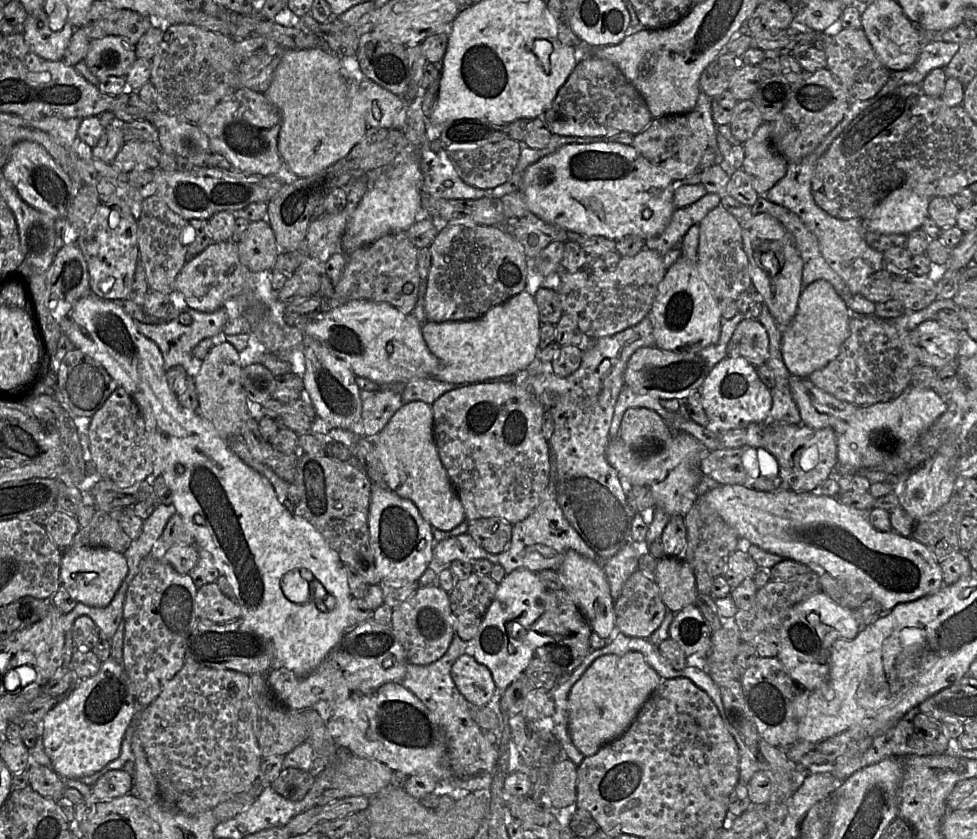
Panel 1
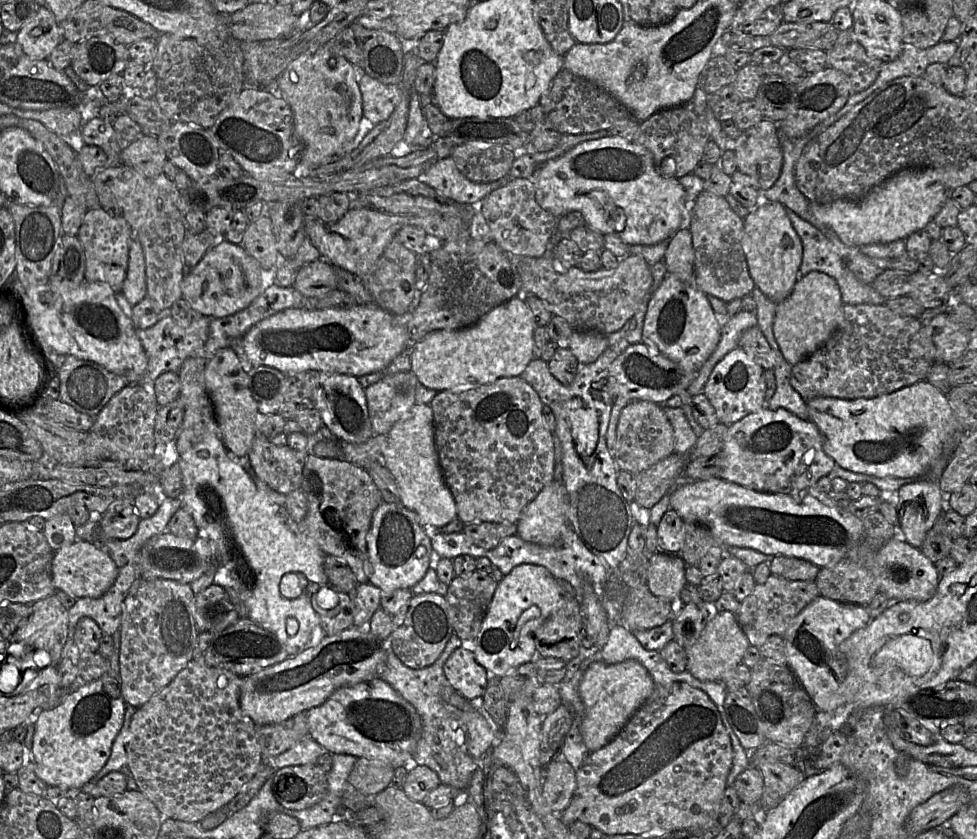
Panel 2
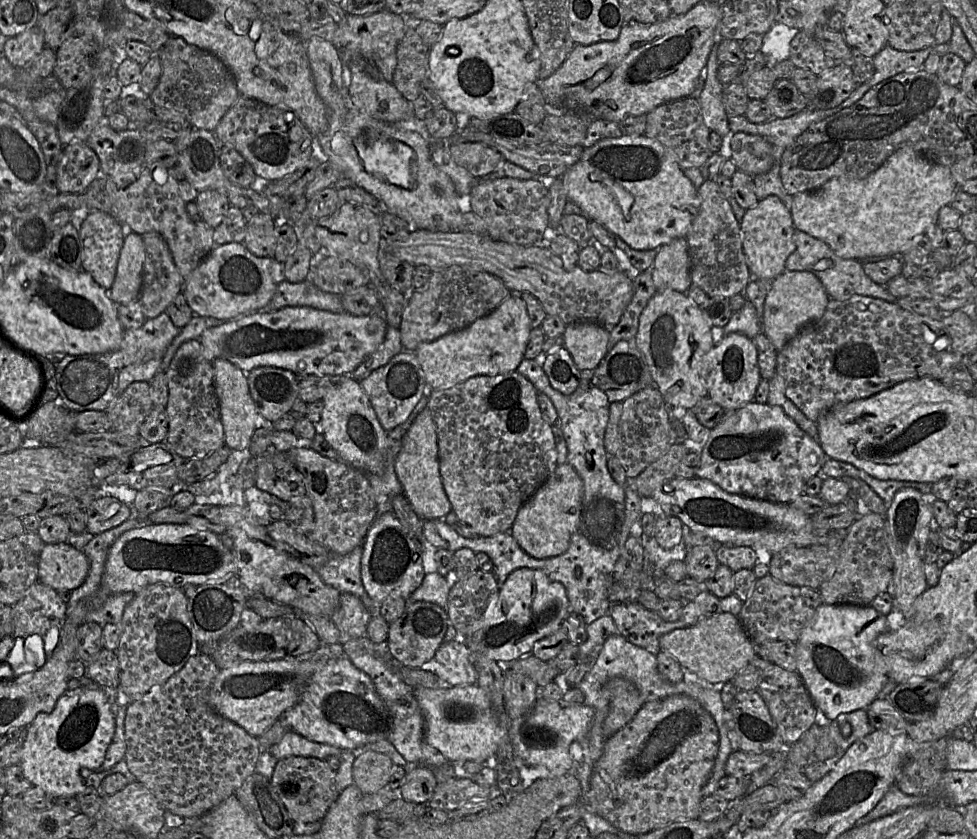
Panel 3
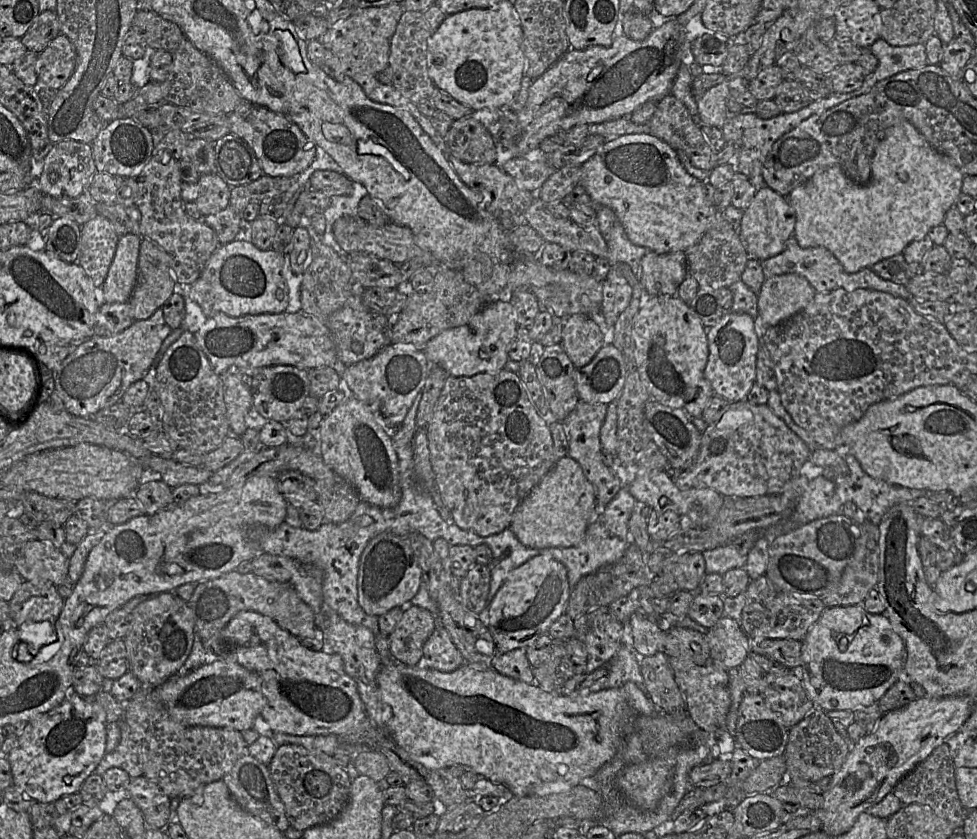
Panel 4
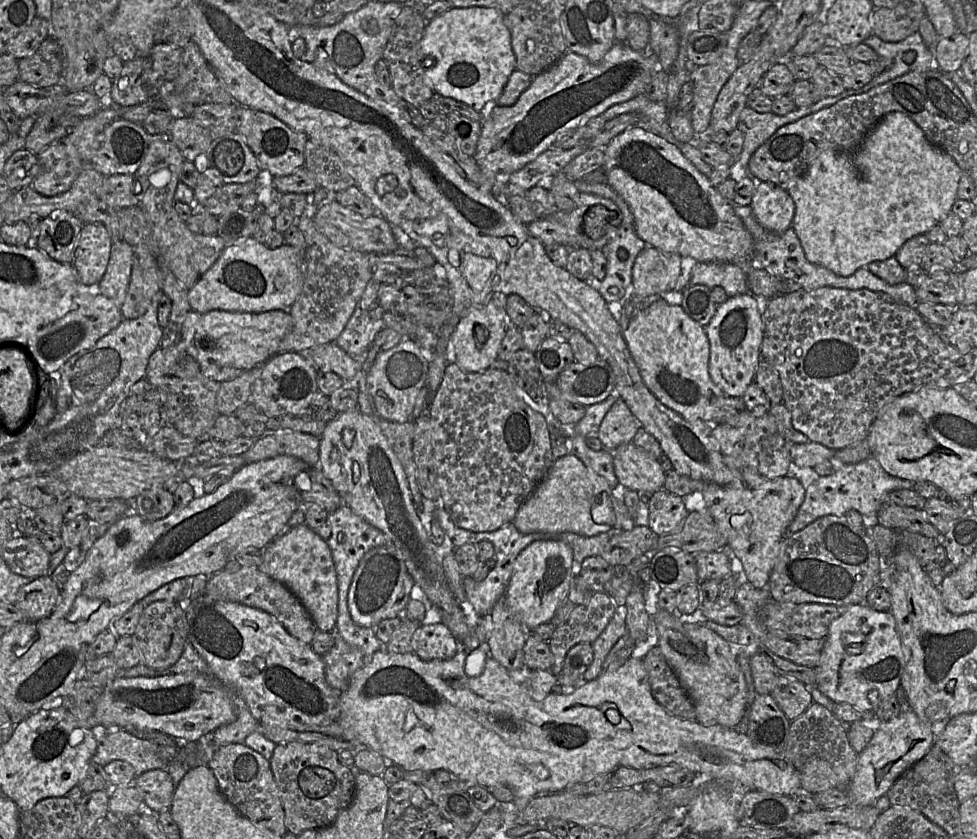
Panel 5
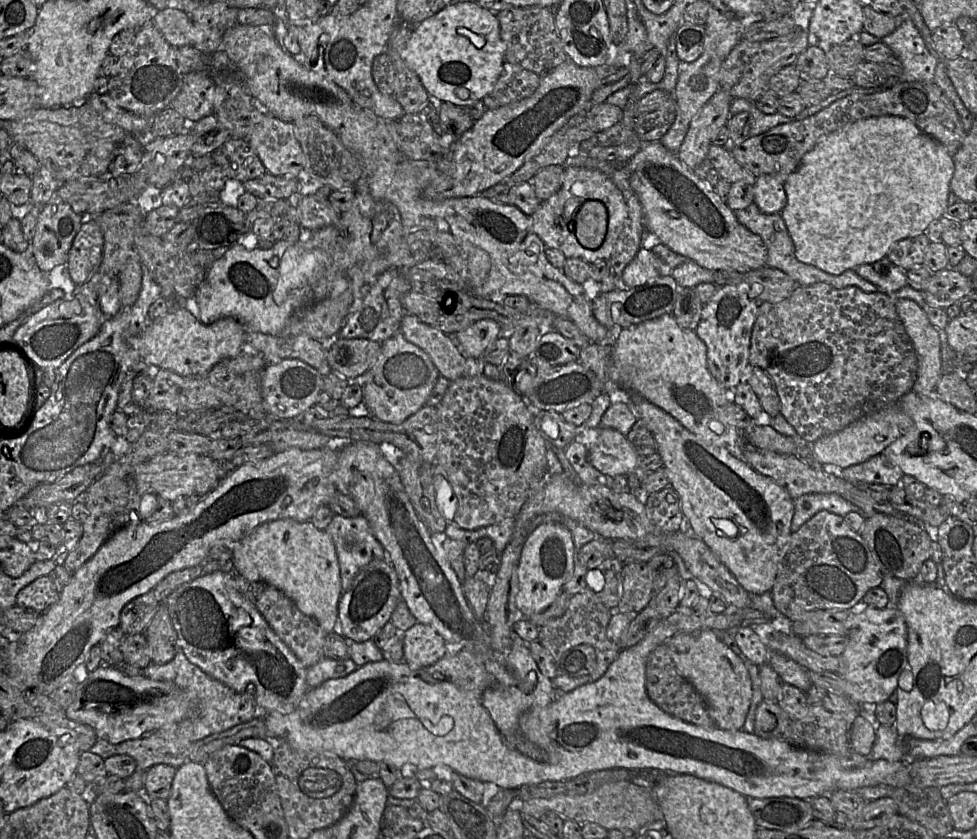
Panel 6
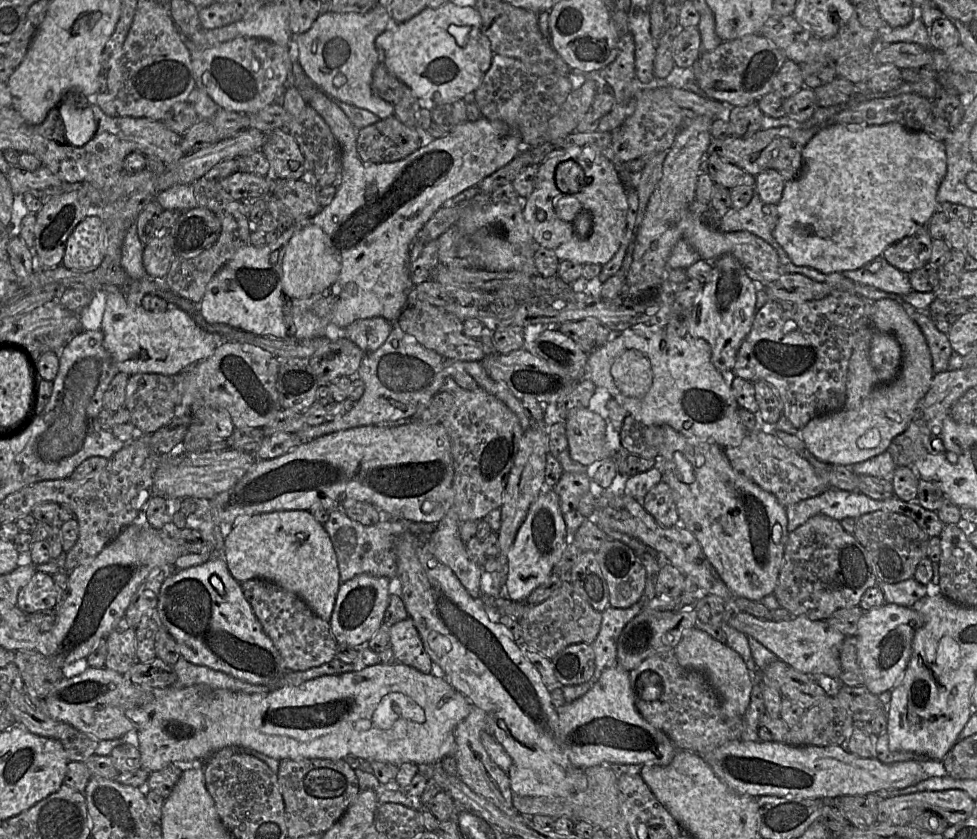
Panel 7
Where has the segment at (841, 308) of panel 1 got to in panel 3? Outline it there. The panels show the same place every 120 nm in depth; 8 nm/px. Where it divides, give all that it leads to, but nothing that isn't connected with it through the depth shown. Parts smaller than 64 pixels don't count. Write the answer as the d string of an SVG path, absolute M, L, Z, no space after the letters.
M784 271L770 282L764 303L761 330L777 351L781 350L807 324L824 314L830 297L819 279L808 271Z

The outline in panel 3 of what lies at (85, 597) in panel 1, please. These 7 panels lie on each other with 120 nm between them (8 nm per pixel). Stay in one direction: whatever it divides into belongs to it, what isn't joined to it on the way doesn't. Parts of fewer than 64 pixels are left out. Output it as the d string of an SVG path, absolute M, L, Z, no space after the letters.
M68 543L45 544L38 562L38 582L54 590L68 590L81 586L90 569L85 553Z

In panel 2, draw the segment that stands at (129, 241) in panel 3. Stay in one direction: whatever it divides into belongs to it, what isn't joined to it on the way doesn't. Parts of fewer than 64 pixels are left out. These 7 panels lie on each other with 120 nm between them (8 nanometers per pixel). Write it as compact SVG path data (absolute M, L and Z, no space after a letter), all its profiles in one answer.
M133 239L129 246L126 273L121 294L134 306L146 297L146 292L143 253L139 242Z

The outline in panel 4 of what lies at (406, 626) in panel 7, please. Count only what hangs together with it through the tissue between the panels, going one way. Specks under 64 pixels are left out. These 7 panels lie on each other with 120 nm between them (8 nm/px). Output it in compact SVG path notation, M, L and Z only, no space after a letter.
M441 625L425 642L423 658L427 661L428 668L441 672L453 672L466 663L449 632Z

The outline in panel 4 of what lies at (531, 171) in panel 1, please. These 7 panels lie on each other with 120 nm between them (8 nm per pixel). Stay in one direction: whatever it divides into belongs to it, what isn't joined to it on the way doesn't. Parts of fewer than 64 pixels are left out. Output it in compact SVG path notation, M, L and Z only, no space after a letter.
M630 133L607 140L581 165L579 184L585 188L591 201L614 211L630 242L657 254L688 250L713 222L716 207L709 200L705 184L685 170L675 149L648 133Z

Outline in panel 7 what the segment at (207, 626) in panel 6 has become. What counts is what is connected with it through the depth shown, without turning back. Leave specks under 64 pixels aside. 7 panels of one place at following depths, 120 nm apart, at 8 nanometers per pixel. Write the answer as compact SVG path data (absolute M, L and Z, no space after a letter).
M225 559L210 560L166 577L155 616L175 639L181 656L190 663L263 686L276 686L287 672L279 651L265 633Z

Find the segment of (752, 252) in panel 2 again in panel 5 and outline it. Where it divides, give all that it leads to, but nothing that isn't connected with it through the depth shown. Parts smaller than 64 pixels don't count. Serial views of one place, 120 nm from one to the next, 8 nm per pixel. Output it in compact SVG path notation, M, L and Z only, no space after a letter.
M757 182L750 207L758 223L769 232L781 234L792 226L793 199L787 191L769 182Z

